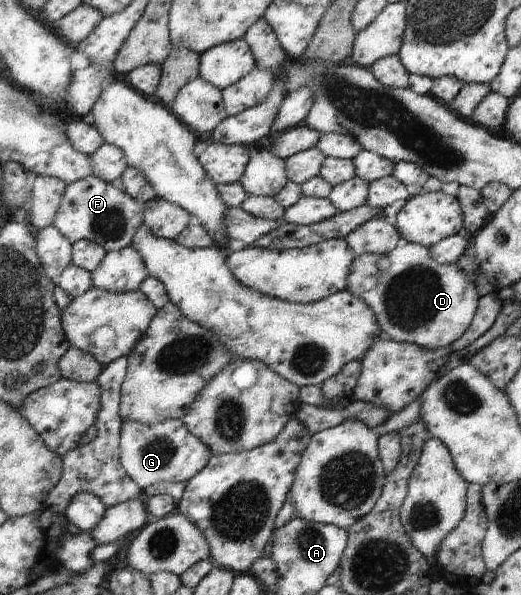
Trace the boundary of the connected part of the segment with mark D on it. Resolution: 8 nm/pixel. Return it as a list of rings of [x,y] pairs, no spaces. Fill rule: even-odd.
[[[403,242],[400,244],[396,250],[392,250],[388,256],[380,255],[377,253],[365,253],[355,257],[349,267],[348,277],[346,278],[347,288],[346,291],[350,292],[355,298],[358,298],[361,302],[364,302],[370,311],[374,314],[375,320],[382,331],[382,334],[391,339],[392,341],[398,343],[409,343],[418,346],[420,349],[425,350],[437,350],[446,349],[451,346],[451,344],[458,340],[469,328],[471,322],[476,313],[480,295],[476,290],[476,286],[473,281],[463,272],[460,265],[456,263],[453,264],[437,264],[430,255],[429,249],[424,246],[418,245],[417,243]],[[382,260],[382,277],[380,282],[382,283],[382,292],[372,293],[372,290],[376,290],[378,286],[378,262]]]

